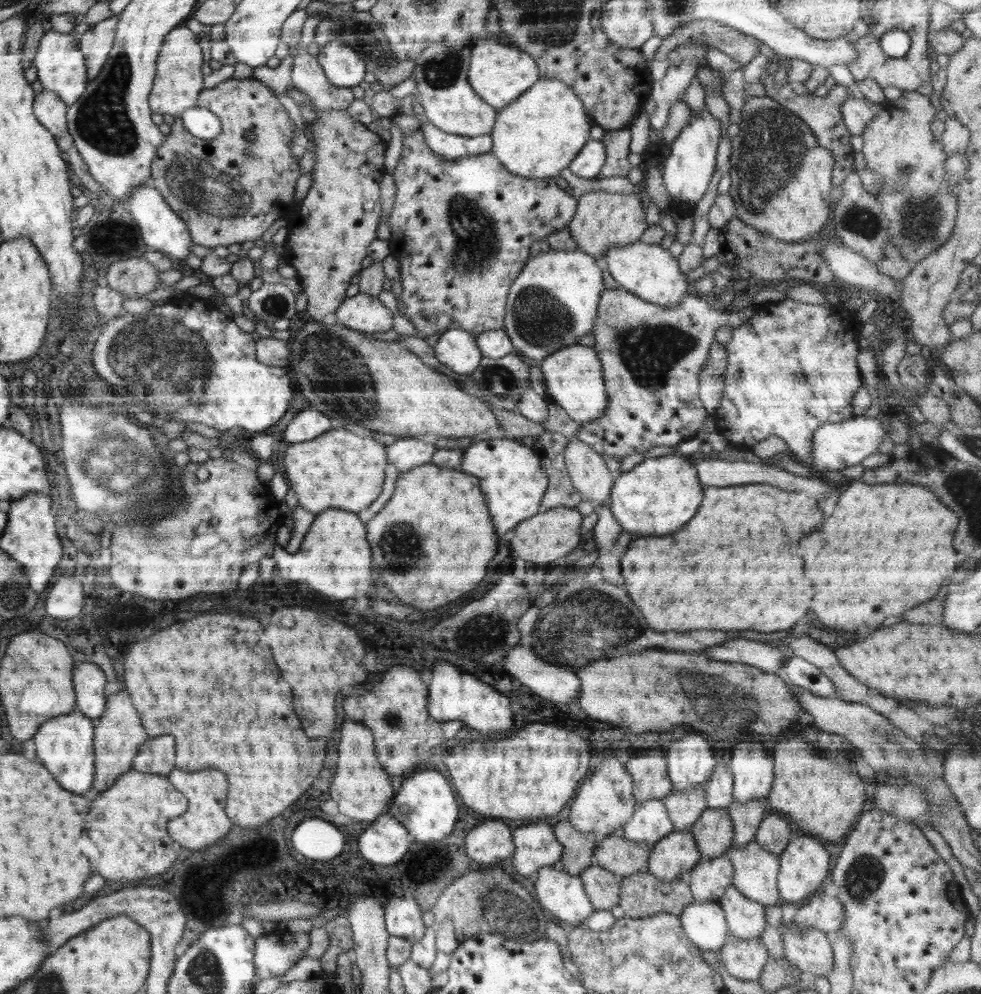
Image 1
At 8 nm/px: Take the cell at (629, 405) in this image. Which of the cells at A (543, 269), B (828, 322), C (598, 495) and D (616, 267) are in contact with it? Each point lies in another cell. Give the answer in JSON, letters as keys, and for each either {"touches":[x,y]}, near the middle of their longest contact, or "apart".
{"A":{"touches":[596,310]},"B":{"touches":[747,319]},"C":{"touches":[590,446]},"D":{"touches":[650,301]}}

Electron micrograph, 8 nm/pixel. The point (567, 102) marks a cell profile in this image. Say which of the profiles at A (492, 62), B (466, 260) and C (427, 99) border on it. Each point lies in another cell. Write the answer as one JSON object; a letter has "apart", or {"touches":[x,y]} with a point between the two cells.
{"A":{"touches":[519,95]},"B":{"touches":[515,173]},"C":{"touches":[494,120]}}

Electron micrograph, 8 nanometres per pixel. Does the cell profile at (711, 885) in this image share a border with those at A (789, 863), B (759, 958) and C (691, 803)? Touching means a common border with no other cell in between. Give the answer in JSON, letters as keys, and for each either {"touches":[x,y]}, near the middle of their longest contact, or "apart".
{"A":"apart","B":"apart","C":"apart"}

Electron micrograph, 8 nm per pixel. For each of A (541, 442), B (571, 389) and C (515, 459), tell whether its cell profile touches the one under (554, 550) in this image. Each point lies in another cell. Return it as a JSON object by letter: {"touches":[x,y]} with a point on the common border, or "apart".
{"A":{"touches":[555,507]},"B":"apart","C":{"touches":[525,519]}}

